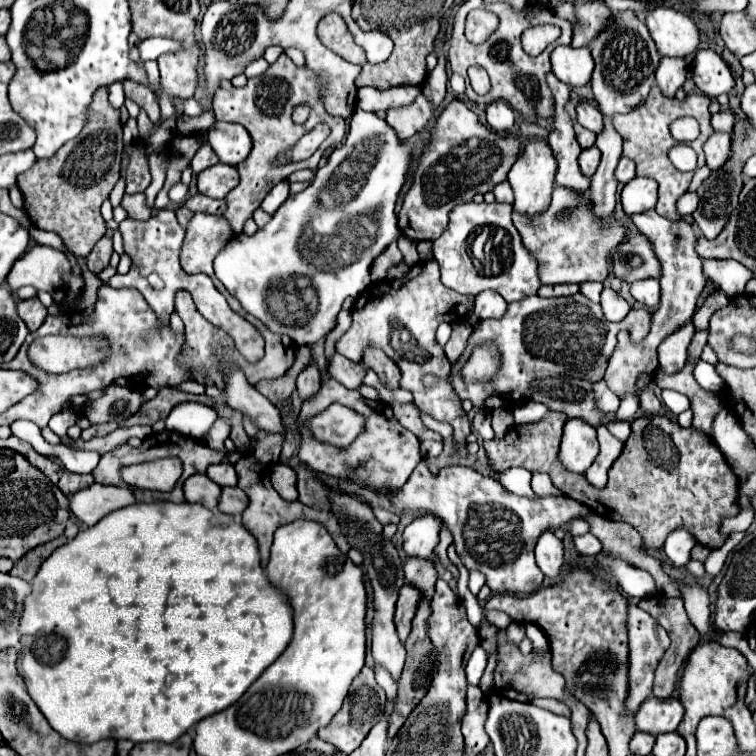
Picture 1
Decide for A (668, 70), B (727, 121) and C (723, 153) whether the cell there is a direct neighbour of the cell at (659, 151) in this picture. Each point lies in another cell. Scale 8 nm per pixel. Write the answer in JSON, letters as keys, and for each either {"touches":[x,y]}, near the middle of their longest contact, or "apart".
{"A":{"touches":[662,92]},"B":{"touches":[711,125]},"C":{"touches":[703,148]}}

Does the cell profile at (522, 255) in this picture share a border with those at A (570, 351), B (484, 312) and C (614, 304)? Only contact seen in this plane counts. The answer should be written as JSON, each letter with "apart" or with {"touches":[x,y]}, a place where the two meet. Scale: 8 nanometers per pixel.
{"A":{"touches":[522,298]},"B":{"touches":[493,292]},"C":"apart"}

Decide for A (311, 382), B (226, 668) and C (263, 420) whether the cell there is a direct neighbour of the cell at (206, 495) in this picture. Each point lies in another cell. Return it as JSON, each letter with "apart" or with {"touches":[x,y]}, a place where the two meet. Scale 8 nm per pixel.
{"A":"apart","B":{"touches":[201,505]},"C":"apart"}

